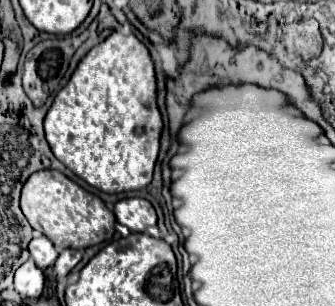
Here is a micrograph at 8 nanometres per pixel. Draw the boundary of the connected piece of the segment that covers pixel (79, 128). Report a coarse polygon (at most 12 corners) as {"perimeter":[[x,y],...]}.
{"perimeter":[[112,32],[44,118],[54,156],[110,194],[152,182],[154,60]]}

